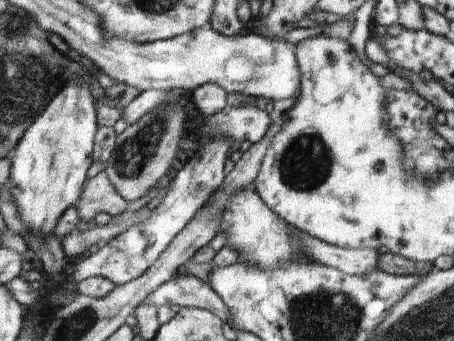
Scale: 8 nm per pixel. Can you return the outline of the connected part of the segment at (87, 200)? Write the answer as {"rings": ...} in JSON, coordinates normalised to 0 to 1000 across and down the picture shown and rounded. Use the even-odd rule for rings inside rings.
{"rings":[[[222,501],[189,534],[176,598],[165,607],[174,639],[194,654],[216,622],[233,622],[247,636],[267,630],[278,604],[282,589],[256,563],[231,501]]]}

